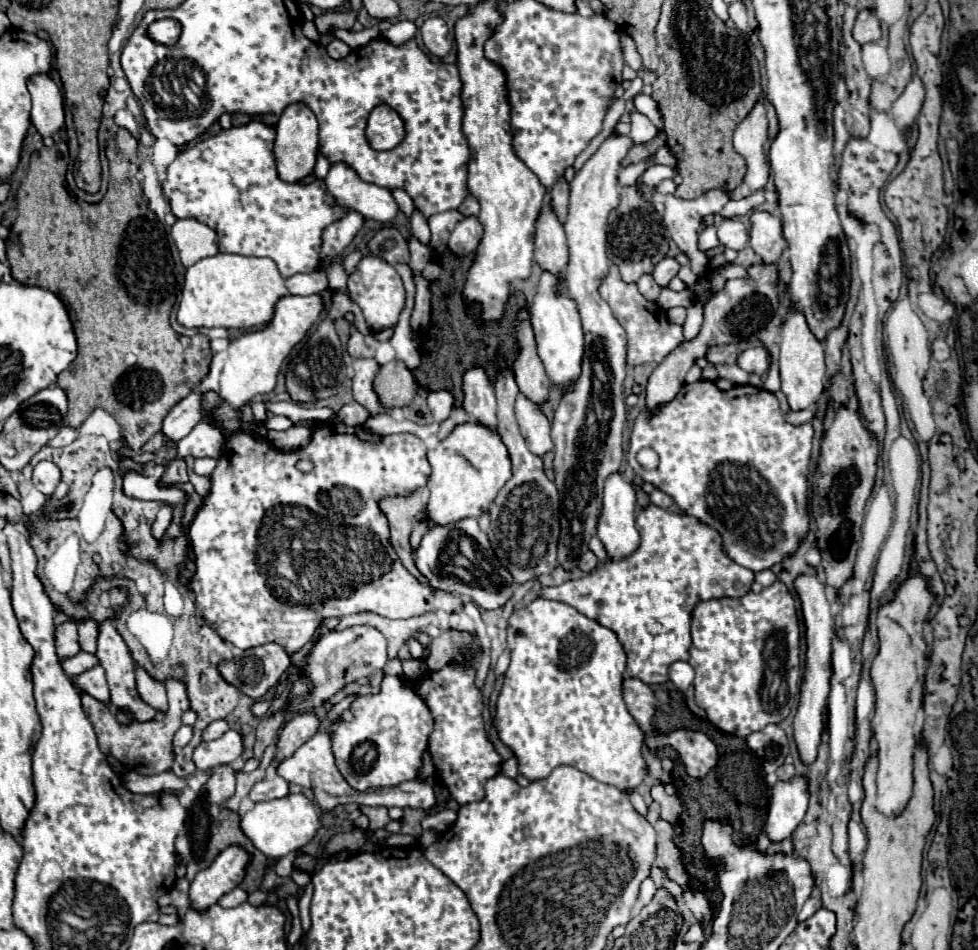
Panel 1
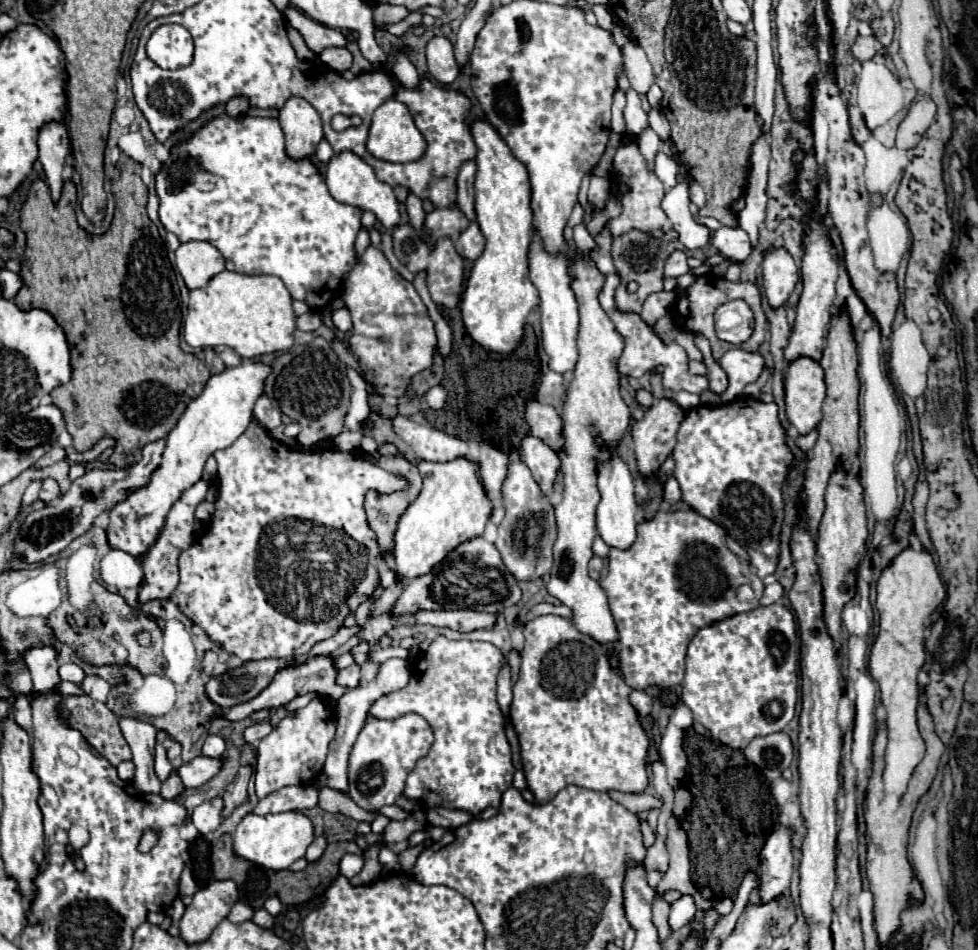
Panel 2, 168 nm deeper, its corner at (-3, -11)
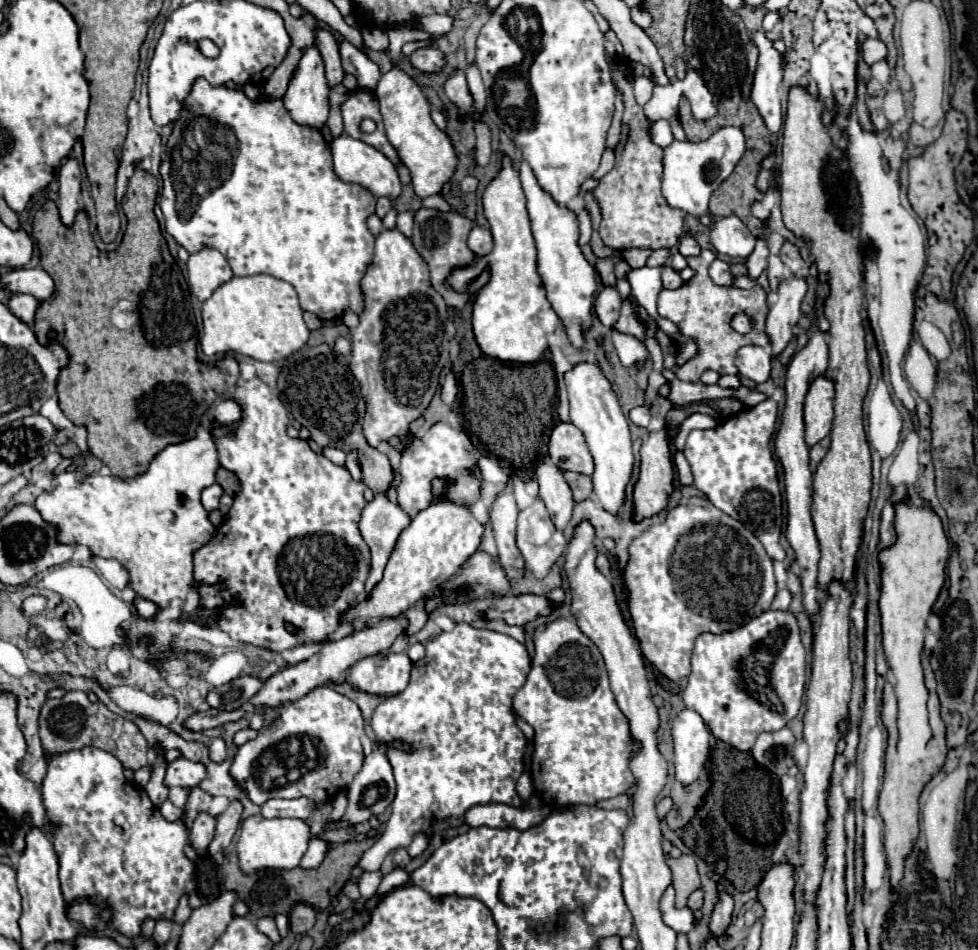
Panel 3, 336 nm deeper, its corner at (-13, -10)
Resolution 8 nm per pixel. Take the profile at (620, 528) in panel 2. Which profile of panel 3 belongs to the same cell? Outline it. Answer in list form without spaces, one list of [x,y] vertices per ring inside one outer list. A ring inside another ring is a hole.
[[[578,362],[564,374],[568,398],[570,398],[570,420],[572,424],[582,430],[586,444],[592,452],[596,462],[596,470],[592,474],[594,482],[594,496],[608,512],[618,512],[624,502],[624,490],[632,476],[634,454],[632,454],[632,440],[628,422],[620,410],[616,392],[612,390],[610,380],[602,374],[596,364]]]

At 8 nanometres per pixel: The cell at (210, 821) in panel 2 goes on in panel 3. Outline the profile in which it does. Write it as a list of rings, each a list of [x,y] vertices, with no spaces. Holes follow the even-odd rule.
[[[200,814],[190,828],[190,846],[196,852],[204,852],[214,838],[214,828],[216,828],[216,818],[210,814]]]

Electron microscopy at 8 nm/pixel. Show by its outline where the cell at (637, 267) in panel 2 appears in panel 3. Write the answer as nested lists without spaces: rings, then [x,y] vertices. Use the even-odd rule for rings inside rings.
[[[628,298],[624,304],[622,304],[622,310],[620,310],[620,318],[616,322],[616,330],[620,330],[622,334],[632,334],[634,338],[640,338],[644,340],[646,338],[646,330],[644,326],[638,322],[636,318],[636,310],[632,306],[632,298]]]

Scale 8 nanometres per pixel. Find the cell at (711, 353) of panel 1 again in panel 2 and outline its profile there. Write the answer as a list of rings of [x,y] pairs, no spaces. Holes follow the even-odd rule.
[[[714,273],[700,275],[698,281],[696,281],[694,285],[688,287],[688,297],[678,297],[676,303],[674,303],[674,307],[672,307],[672,311],[674,311],[674,319],[676,319],[676,323],[678,323],[682,329],[702,333],[702,335],[710,341],[712,351],[714,351],[714,359],[716,359],[716,361],[718,361],[726,351],[730,351],[732,345],[726,343],[726,341],[720,341],[720,339],[716,337],[712,315],[714,315],[716,307],[720,307],[722,303],[732,301],[732,299],[744,299],[744,301],[752,307],[752,311],[754,311],[754,317],[756,317],[756,335],[752,335],[750,339],[743,343],[743,349],[748,352],[756,352],[760,347],[760,343],[764,341],[764,327],[762,327],[762,325],[764,325],[764,317],[766,317],[766,315],[764,315],[764,311],[762,311],[760,291],[758,291],[758,287],[756,287],[754,283],[742,283],[742,281],[732,283],[732,281],[724,279],[724,277],[716,277]]]

